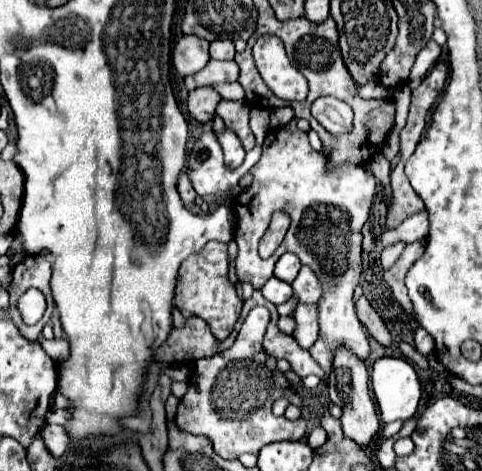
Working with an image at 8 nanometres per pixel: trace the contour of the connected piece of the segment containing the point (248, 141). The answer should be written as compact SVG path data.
M222 99L216 107L216 115L220 115L224 119L224 125L238 135L244 149L254 147L254 133L250 131L250 125L248 125L248 113L250 113L250 107L244 101Z

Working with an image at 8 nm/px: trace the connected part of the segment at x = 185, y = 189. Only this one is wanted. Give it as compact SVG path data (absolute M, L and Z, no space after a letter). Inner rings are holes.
M180 175L180 179L178 179L178 193L180 193L180 197L182 197L182 201L186 205L192 205L194 199L196 199L196 191L192 189L192 185L190 185L186 175Z

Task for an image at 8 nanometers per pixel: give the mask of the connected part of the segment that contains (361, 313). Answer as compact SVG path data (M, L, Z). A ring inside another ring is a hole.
M366 297L356 301L356 311L358 311L358 319L364 323L364 327L368 329L368 333L384 347L392 345L392 335L386 329L386 323L382 321L382 317L372 309L370 301Z

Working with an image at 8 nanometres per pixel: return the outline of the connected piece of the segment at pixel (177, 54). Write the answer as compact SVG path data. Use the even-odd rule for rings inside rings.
M182 35L172 51L172 65L182 77L198 73L208 63L208 59L208 41L194 35Z

